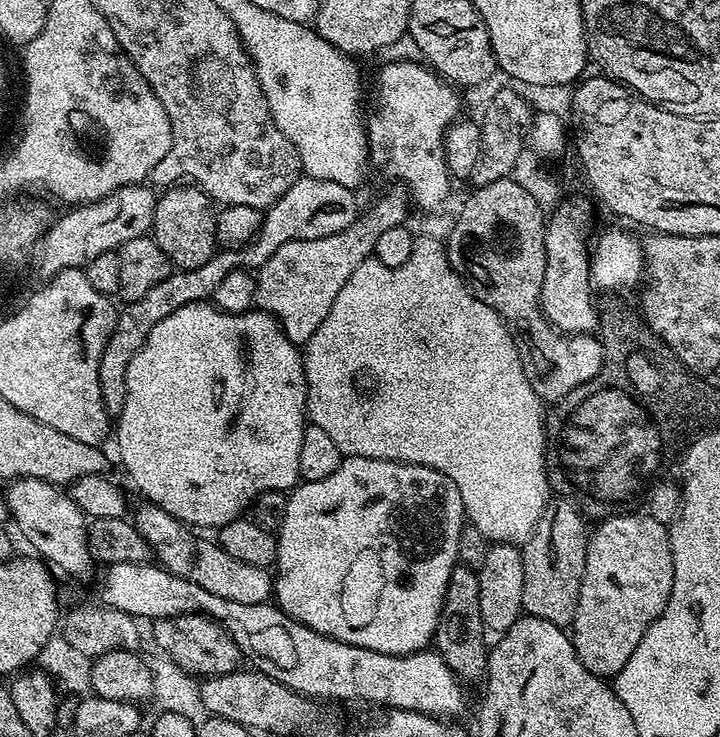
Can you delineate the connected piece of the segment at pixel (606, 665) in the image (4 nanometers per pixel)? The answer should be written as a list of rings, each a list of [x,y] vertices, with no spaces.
[[[647,514],[640,516],[612,516],[597,526],[588,538],[586,570],[582,574],[582,590],[578,594],[578,610],[570,625],[572,645],[586,670],[601,678],[615,678],[630,662],[638,642],[650,626],[666,610],[674,586],[674,558],[670,546],[670,532]]]

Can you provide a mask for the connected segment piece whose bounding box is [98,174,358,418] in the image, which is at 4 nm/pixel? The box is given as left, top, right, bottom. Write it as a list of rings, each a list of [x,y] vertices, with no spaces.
[[[307,174],[301,175],[293,179],[273,199],[277,200],[273,202],[269,212],[263,213],[256,237],[249,240],[247,244],[235,250],[217,251],[216,255],[210,258],[210,262],[197,268],[174,270],[165,280],[158,282],[154,290],[142,294],[142,298],[138,298],[132,304],[124,304],[119,309],[116,328],[102,350],[102,362],[98,366],[98,382],[102,386],[102,398],[108,415],[116,418],[123,410],[126,402],[126,370],[134,354],[142,350],[150,330],[154,330],[154,326],[158,326],[162,318],[174,314],[174,310],[187,304],[207,301],[222,278],[231,271],[258,270],[272,257],[274,250],[278,250],[278,246],[286,242],[326,238],[330,234],[338,234],[338,230],[346,230],[346,226],[350,226],[350,222],[354,222],[358,215],[356,195],[353,189],[338,186],[338,182],[319,180]]]

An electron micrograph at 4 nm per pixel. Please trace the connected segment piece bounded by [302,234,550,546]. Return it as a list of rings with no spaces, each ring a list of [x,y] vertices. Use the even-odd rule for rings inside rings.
[[[417,235],[416,241],[414,242],[414,250],[410,253],[408,261],[402,262],[402,266],[394,266],[391,268],[390,266],[382,266],[382,262],[378,262],[375,258],[364,260],[362,266],[358,266],[358,270],[354,270],[354,274],[350,274],[350,278],[346,278],[346,286],[342,286],[342,290],[338,290],[338,298],[334,298],[334,306],[330,306],[330,314],[326,314],[322,326],[318,326],[315,334],[310,337],[307,344],[303,345],[302,355],[304,358],[304,380],[308,384],[307,419],[314,426],[322,426],[322,430],[326,430],[326,434],[330,434],[330,438],[334,441],[334,446],[338,446],[341,454],[344,456],[361,456],[362,458],[378,458],[379,460],[401,460],[413,466],[438,470],[442,474],[446,474],[446,478],[450,478],[450,482],[454,482],[454,486],[458,486],[458,494],[462,494],[464,515],[467,523],[474,525],[488,541],[520,546],[531,536],[532,531],[536,528],[538,518],[543,514],[544,508],[550,502],[550,496],[548,496],[548,472],[550,476],[550,468],[546,463],[546,444],[544,448],[544,412],[540,409],[543,408],[542,402],[538,398],[538,394],[534,394],[534,390],[526,378],[526,370],[520,361],[516,343],[514,342],[511,332],[509,332],[506,325],[504,325],[504,319],[501,318],[493,308],[486,306],[486,302],[479,300],[478,297],[472,293],[471,288],[464,283],[463,278],[454,271],[451,262],[448,260],[448,250],[445,241],[441,239],[441,237],[439,240],[436,236]]]

